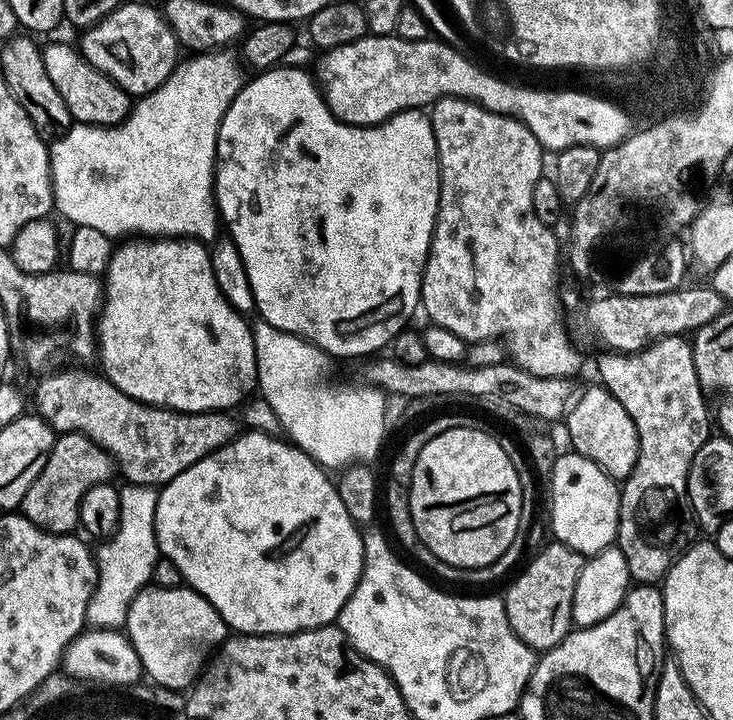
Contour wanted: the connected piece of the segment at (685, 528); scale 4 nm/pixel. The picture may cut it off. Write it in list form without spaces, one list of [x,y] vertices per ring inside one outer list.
[[[667,336],[640,352],[604,350],[601,353],[596,360],[599,383],[614,398],[618,398],[622,406],[626,406],[626,414],[630,414],[638,430],[638,462],[634,462],[634,470],[620,488],[620,517],[615,543],[626,558],[629,577],[636,584],[656,586],[668,575],[680,553],[697,539],[688,478],[692,474],[694,454],[698,454],[698,450],[702,450],[704,443],[710,439],[710,408],[704,405],[706,392],[701,388],[694,370],[692,345],[684,336]]]

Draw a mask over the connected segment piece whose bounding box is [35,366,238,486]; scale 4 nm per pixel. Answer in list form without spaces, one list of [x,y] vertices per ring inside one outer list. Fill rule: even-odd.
[[[64,366],[59,370],[49,371],[47,374],[39,377],[40,385],[36,388],[36,408],[35,411],[52,427],[52,431],[59,434],[62,432],[81,432],[92,439],[95,444],[102,446],[102,450],[106,450],[108,455],[112,457],[115,467],[118,472],[121,472],[125,477],[123,478],[130,484],[151,484],[153,486],[163,486],[175,478],[178,474],[182,474],[190,466],[194,466],[202,458],[206,458],[210,453],[216,452],[219,448],[229,444],[230,441],[235,440],[238,435],[236,429],[236,420],[227,411],[221,410],[219,412],[176,412],[172,408],[159,408],[158,406],[150,406],[138,402],[134,398],[130,398],[126,394],[122,394],[122,390],[118,390],[118,386],[114,386],[108,380],[108,377],[101,374],[99,371],[87,372],[87,367],[84,366]]]

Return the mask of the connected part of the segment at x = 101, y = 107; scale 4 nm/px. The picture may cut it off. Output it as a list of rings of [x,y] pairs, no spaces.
[[[45,43],[42,51],[46,62],[46,74],[50,74],[50,82],[54,82],[58,94],[62,94],[62,102],[66,102],[75,123],[97,124],[108,128],[111,124],[122,123],[131,112],[133,97],[129,96],[122,86],[118,86],[115,80],[90,66],[87,58],[80,53],[79,47]]]

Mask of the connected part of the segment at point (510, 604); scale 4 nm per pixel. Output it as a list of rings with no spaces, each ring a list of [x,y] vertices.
[[[551,543],[525,566],[524,573],[502,596],[506,618],[514,634],[518,634],[526,646],[540,654],[558,646],[558,642],[565,640],[569,632],[573,631],[574,586],[586,559],[585,553],[575,552],[570,546]]]

